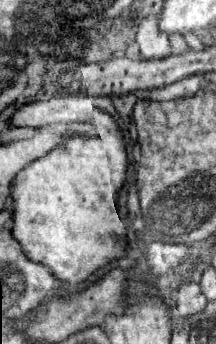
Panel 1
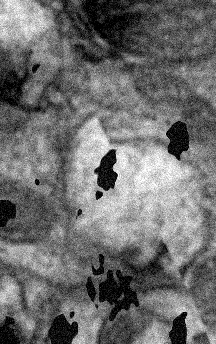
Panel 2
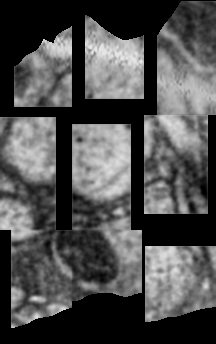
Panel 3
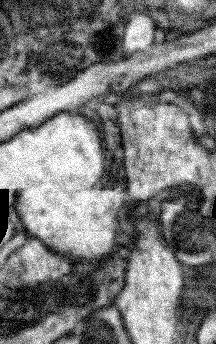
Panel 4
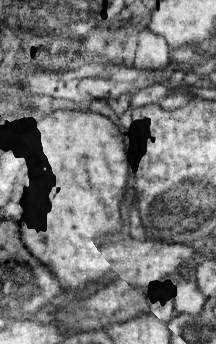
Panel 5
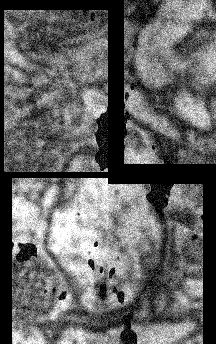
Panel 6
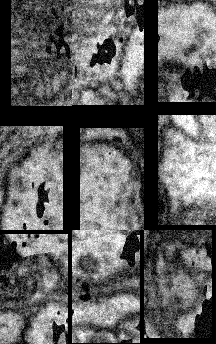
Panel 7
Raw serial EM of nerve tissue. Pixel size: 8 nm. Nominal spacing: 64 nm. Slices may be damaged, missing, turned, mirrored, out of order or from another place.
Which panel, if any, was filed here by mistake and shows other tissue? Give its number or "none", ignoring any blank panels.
none

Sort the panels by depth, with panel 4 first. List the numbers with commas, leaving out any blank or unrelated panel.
4, 3, 1, 5, 2, 7, 6

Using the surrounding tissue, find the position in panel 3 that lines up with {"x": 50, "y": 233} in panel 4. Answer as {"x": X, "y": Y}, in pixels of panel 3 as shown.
{"x": 59, "y": 101}

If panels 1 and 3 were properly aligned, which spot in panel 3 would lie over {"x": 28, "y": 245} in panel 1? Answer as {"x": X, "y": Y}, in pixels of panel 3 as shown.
{"x": 56, "y": 92}

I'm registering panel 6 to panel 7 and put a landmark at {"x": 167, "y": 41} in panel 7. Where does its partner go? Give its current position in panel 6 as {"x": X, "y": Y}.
{"x": 170, "y": 31}

